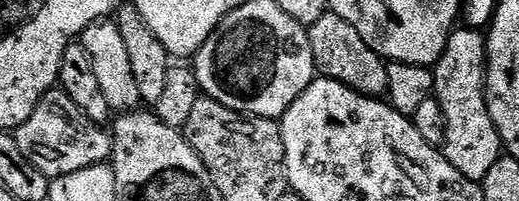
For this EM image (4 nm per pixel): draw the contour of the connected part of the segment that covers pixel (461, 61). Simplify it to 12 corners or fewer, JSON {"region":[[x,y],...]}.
{"region":[[454,28],[432,66],[445,158],[482,182],[503,155],[485,102],[480,29]]}

